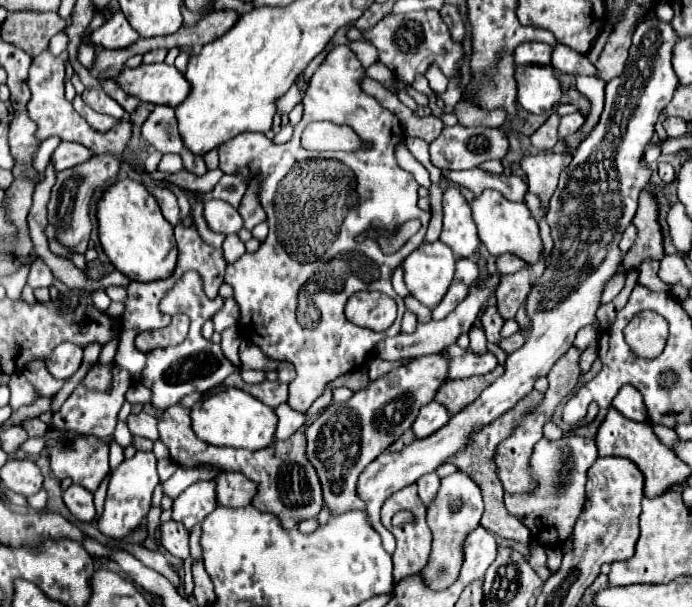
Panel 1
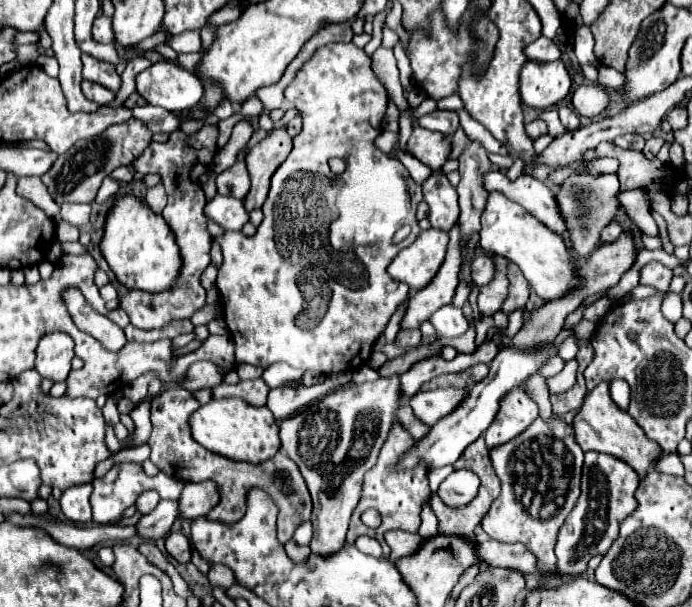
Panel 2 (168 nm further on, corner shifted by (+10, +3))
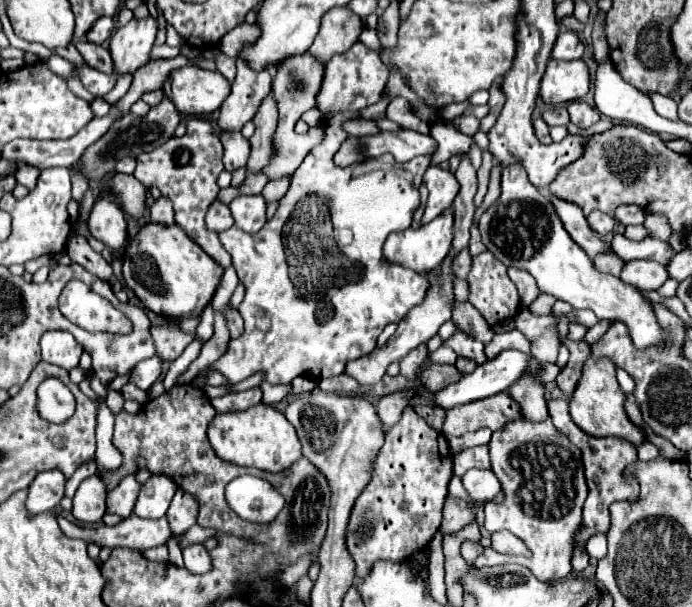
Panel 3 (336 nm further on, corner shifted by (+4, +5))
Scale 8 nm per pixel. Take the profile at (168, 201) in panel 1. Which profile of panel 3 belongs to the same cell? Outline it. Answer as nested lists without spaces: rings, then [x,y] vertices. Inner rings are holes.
[[[160,196],[158,200],[154,200],[154,204],[150,206],[150,216],[154,222],[174,224],[174,210],[172,210],[170,200],[166,196]]]

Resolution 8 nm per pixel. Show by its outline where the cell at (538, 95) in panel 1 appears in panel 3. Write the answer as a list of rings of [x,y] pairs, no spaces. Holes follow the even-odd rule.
[[[550,60],[540,82],[544,104],[566,104],[582,98],[590,90],[590,76],[584,60]]]

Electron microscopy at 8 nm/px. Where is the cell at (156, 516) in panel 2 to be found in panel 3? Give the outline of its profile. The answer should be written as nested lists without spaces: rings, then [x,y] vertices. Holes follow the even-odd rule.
[[[130,514],[130,518],[122,520],[118,526],[98,526],[98,528],[80,528],[72,522],[68,522],[62,516],[56,516],[62,532],[68,538],[82,538],[82,540],[92,540],[98,546],[124,546],[124,548],[134,548],[134,550],[144,550],[144,548],[154,548],[160,544],[166,544],[166,540],[172,536],[172,530],[168,526],[168,518],[140,518],[136,514]]]

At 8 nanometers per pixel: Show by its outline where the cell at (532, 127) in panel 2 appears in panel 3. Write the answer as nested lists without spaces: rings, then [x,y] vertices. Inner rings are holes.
[[[542,118],[534,120],[534,132],[536,132],[536,136],[538,136],[538,140],[542,144],[550,144],[552,142],[552,138],[550,138],[550,126]]]

